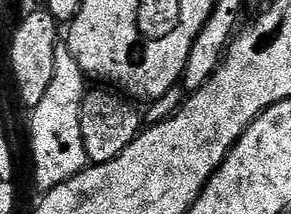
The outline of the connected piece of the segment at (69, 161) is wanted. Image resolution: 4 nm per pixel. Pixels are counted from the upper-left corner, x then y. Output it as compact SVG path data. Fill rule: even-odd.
M57 44L54 51L54 79L42 95L42 103L32 110L32 177L40 191L66 183L74 175L89 168L86 147L82 139L82 105L86 94L86 74L78 67L78 59L67 44Z

